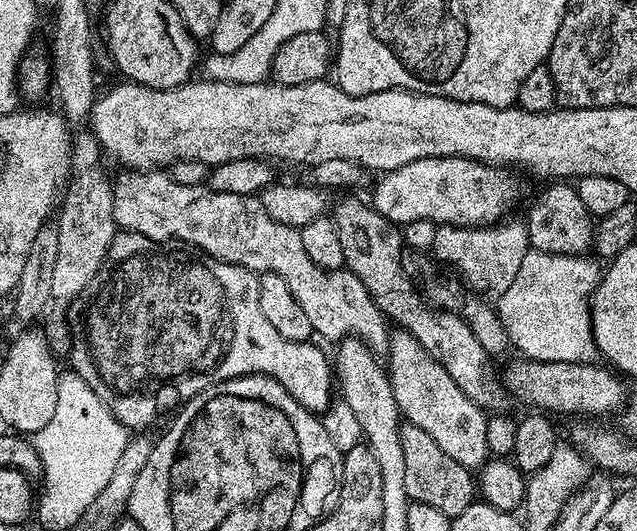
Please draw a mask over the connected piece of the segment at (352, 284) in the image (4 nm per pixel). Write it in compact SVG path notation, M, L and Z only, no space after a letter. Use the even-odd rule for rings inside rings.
M134 169L130 175L122 175L113 184L114 221L123 232L137 233L146 239L183 239L186 243L195 243L206 250L205 254L212 259L220 259L224 263L238 263L255 273L271 271L284 281L288 281L288 289L308 319L314 326L314 335L323 335L326 339L341 341L351 337L361 337L366 346L371 349L385 348L388 343L388 320L382 311L374 304L374 296L362 282L348 269L336 271L323 270L317 267L304 250L302 232L299 228L280 225L264 209L261 198L252 195L237 195L236 193L220 193L211 191L209 186L193 187L180 185L165 170Z

